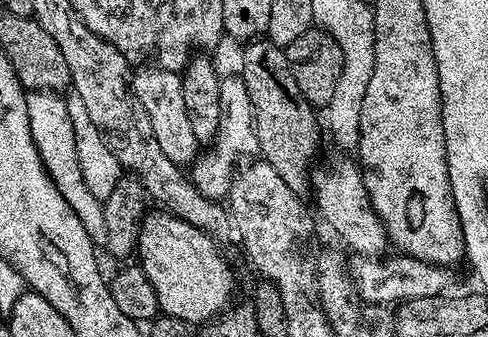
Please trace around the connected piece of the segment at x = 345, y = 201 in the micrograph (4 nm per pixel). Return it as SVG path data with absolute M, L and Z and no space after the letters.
M344 158L341 164L326 169L324 176L316 177L313 182L311 179L310 188L312 184L316 191L315 211L318 216L320 211L319 219L324 219L344 239L345 249L353 248L356 256L379 257L389 251L390 241L378 214L372 208L361 169L348 160L351 159Z

